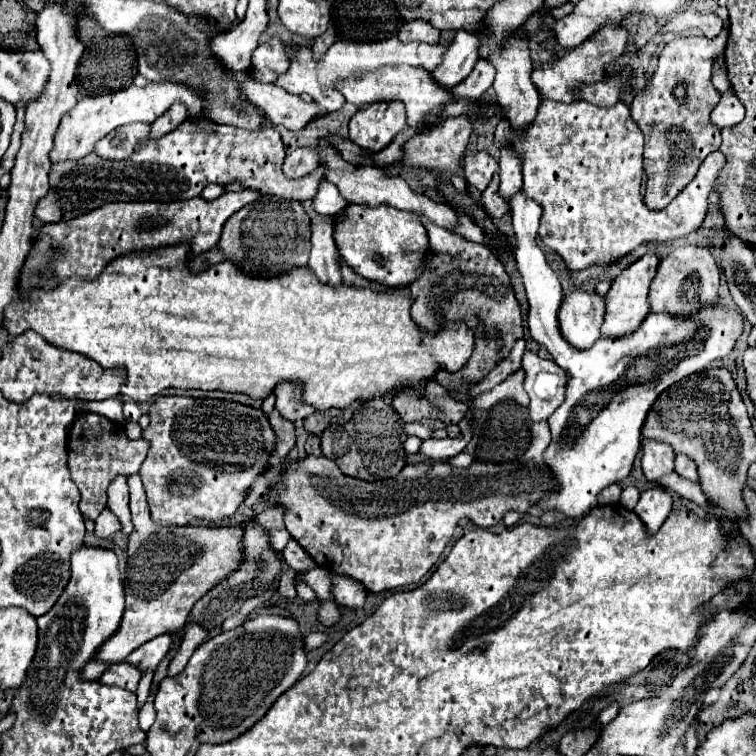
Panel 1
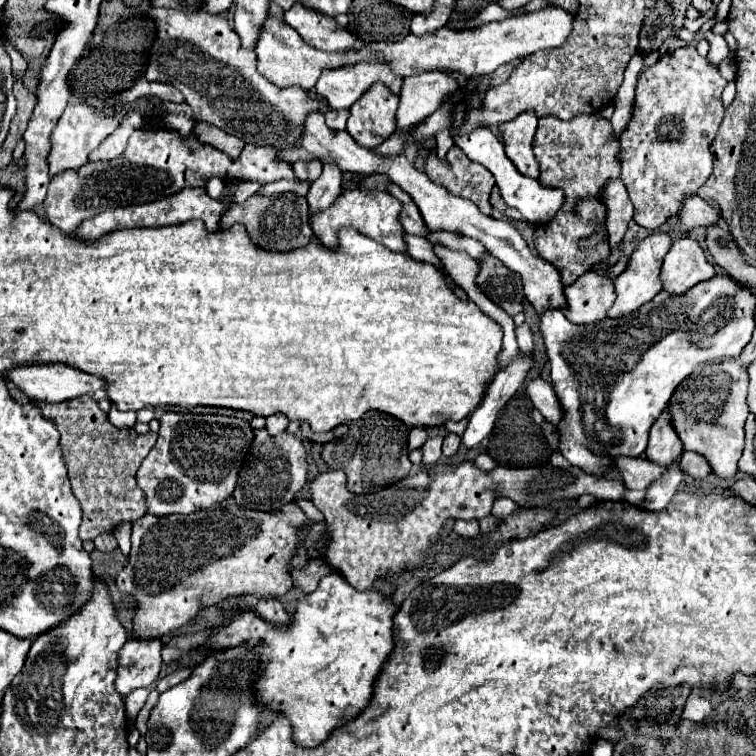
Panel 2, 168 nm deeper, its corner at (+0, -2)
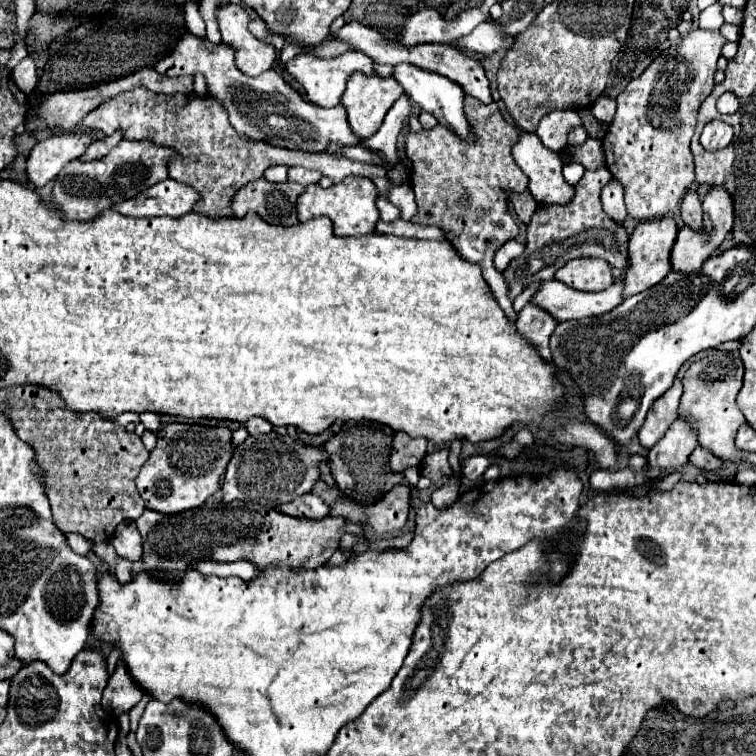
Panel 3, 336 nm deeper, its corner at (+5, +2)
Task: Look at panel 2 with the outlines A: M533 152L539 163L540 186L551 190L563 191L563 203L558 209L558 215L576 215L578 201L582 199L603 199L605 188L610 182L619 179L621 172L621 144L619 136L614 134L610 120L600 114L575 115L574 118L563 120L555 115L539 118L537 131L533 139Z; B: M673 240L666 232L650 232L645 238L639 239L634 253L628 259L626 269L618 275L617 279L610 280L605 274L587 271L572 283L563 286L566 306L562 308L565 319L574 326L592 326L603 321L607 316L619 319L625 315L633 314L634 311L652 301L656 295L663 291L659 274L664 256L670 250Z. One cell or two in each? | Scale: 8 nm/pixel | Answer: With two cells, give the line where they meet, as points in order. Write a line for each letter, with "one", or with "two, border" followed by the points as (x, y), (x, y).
A: one
B: two, border (613, 280), (612, 283), (616, 296), (606, 312), (607, 315)

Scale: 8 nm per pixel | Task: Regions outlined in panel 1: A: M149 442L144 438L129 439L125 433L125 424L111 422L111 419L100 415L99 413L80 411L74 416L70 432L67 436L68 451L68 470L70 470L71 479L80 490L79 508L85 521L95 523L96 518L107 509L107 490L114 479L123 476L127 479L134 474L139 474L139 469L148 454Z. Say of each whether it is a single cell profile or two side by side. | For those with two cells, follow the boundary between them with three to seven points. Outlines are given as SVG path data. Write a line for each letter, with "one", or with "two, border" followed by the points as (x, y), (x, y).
A: one

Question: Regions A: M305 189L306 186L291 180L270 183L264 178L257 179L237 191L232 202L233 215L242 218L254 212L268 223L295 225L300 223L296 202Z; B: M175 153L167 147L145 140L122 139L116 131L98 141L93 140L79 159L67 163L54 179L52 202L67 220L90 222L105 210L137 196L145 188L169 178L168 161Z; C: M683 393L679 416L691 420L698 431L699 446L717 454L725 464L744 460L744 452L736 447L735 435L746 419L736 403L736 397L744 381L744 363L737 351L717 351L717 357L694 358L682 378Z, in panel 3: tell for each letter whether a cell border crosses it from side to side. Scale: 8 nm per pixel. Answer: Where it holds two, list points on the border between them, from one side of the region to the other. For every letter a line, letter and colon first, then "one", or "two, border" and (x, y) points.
A: one
B: two, border (122, 140), (104, 157), (89, 161), (78, 159)
C: one

